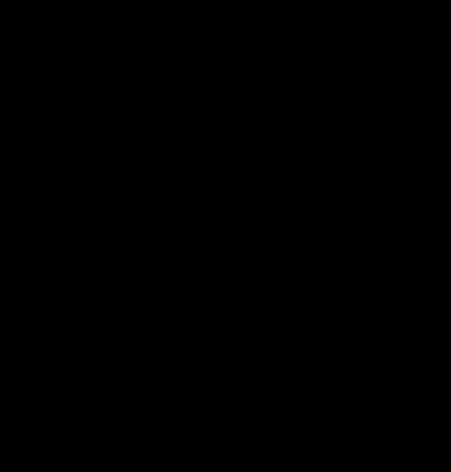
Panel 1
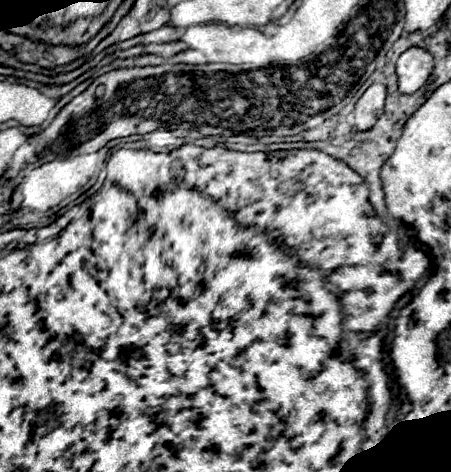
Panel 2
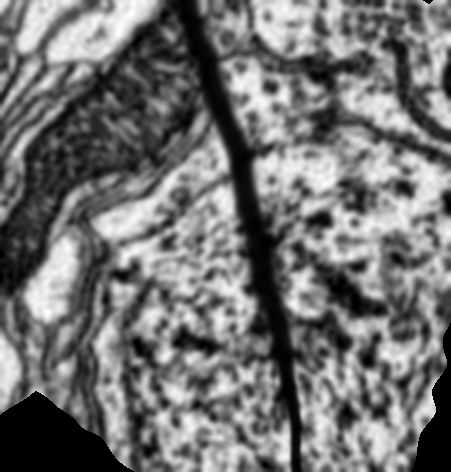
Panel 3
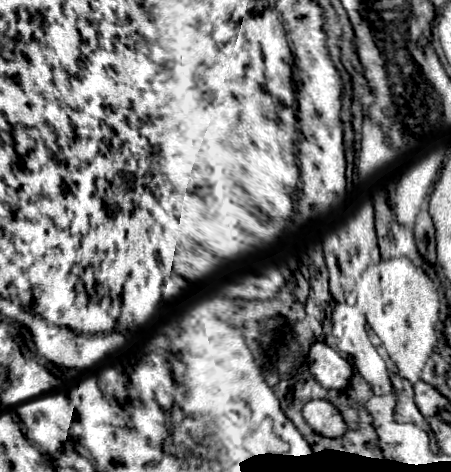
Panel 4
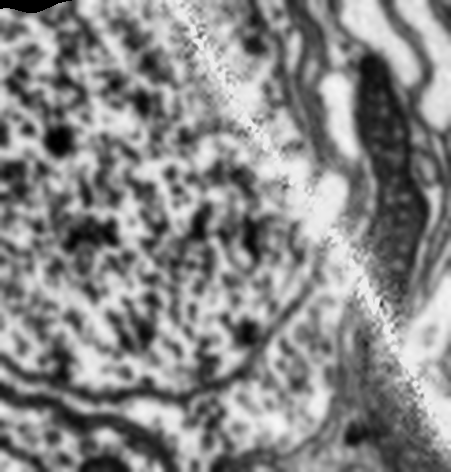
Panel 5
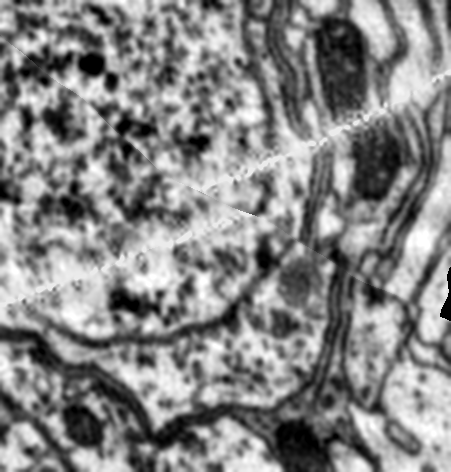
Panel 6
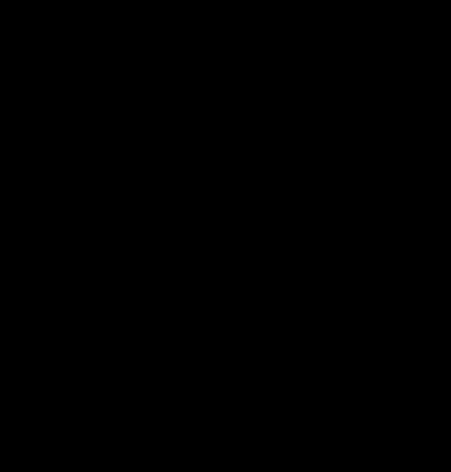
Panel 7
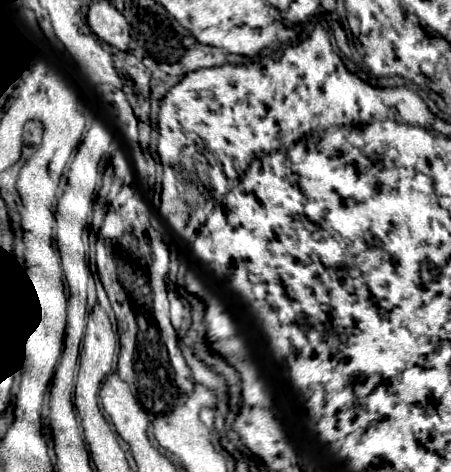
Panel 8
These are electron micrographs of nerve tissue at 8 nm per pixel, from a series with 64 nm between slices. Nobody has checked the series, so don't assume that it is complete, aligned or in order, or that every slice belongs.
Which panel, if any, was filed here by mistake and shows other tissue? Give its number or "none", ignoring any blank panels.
none

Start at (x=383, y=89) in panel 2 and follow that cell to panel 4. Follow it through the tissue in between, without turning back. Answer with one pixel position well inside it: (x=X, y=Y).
(x=333, y=373)

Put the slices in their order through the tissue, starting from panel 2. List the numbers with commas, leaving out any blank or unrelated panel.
2, 3, 5, 6, 8, 4

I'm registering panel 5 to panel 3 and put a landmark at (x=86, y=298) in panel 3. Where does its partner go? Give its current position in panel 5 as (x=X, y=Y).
(x=308, y=108)

